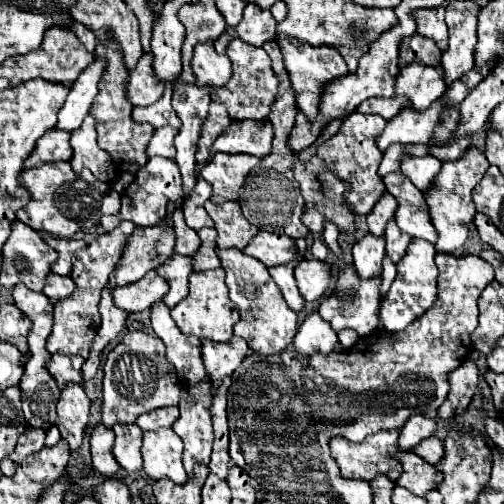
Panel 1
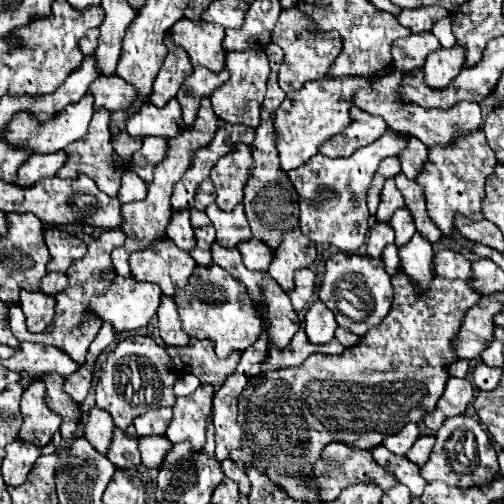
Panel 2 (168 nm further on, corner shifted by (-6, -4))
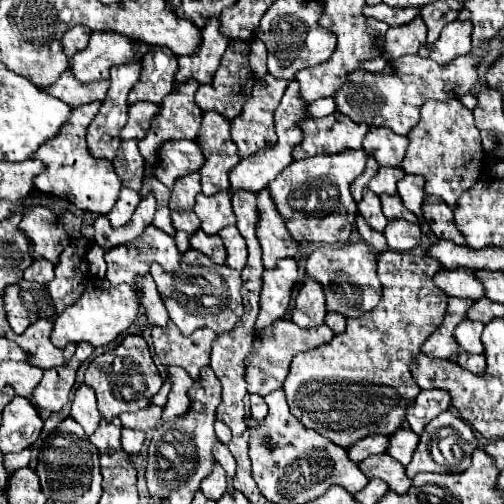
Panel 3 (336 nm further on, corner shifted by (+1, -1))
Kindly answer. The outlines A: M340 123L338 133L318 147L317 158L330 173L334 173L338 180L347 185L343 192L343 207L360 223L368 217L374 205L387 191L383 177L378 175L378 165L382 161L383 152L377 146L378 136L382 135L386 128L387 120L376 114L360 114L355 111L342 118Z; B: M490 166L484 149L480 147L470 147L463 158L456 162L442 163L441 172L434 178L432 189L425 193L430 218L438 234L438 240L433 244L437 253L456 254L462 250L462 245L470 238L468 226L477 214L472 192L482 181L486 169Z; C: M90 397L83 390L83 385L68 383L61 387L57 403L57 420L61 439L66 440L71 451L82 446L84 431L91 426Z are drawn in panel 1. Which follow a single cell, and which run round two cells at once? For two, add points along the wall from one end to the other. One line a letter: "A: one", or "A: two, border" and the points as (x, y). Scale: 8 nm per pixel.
A: one
B: one
C: one

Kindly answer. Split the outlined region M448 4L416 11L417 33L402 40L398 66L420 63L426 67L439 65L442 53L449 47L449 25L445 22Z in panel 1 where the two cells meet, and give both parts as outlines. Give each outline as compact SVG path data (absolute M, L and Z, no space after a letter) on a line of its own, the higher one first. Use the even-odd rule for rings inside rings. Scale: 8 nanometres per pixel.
M441 4L437 8L416 11L417 33L431 38L443 52L449 47L449 25L445 22L448 4Z
M416 33L409 39L402 40L398 66L400 69L412 63L425 64L426 67L436 66L439 65L442 53L434 40Z

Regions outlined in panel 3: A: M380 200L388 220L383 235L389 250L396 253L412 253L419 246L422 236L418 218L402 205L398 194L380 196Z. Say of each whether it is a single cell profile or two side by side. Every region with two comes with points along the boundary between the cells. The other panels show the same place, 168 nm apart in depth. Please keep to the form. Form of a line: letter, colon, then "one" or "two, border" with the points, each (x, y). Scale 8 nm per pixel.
A: two, border (388, 222), (396, 218), (417, 222)

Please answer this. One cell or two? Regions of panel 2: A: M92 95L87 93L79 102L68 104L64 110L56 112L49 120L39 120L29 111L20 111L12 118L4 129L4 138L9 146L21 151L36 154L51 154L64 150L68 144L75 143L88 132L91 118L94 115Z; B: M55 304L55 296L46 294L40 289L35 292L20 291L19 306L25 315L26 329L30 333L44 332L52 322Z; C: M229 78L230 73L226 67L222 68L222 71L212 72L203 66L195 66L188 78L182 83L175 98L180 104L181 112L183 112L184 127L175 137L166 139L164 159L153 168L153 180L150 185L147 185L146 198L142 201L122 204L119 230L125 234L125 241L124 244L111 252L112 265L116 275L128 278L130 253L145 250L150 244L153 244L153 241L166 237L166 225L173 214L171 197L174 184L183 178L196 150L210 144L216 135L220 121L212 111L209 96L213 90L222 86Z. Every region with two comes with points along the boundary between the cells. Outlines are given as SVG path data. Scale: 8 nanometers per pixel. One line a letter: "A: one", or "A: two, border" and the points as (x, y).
A: one
B: one
C: two, border (208, 97), (203, 95), (200, 98), (195, 119), (187, 126), (184, 126)

